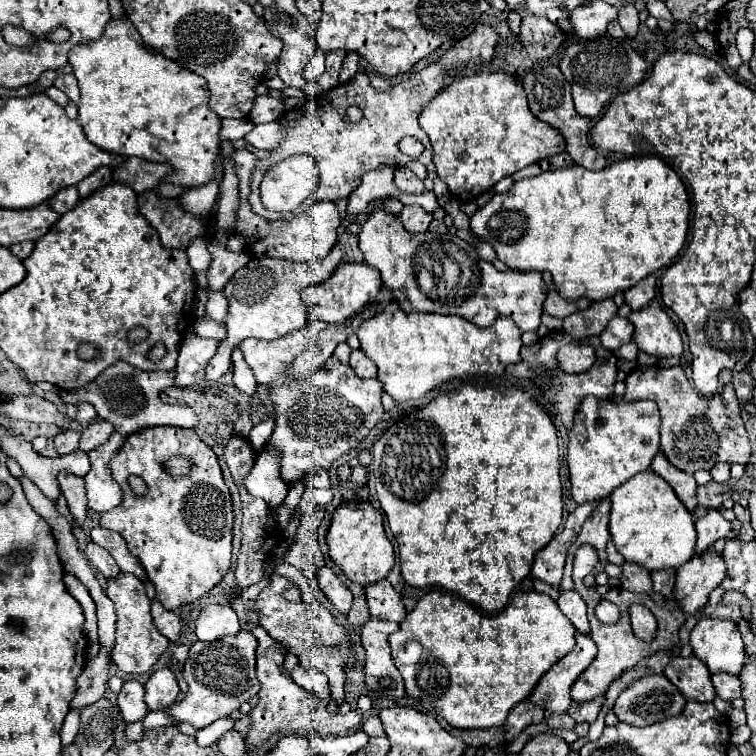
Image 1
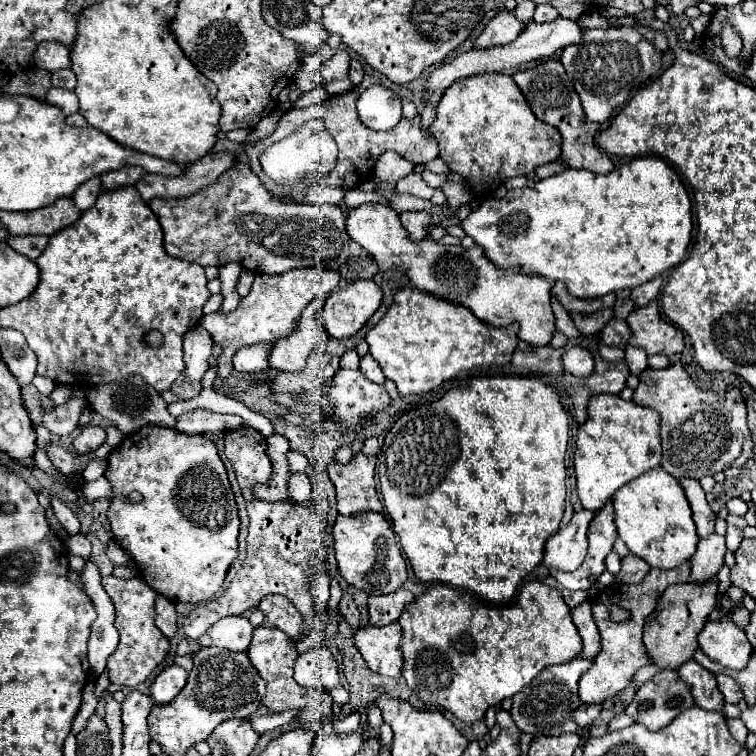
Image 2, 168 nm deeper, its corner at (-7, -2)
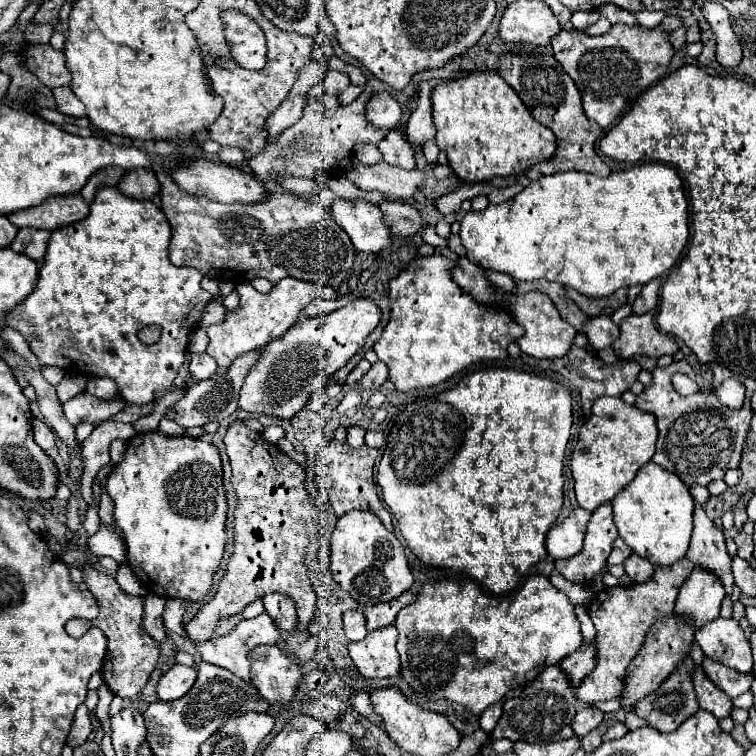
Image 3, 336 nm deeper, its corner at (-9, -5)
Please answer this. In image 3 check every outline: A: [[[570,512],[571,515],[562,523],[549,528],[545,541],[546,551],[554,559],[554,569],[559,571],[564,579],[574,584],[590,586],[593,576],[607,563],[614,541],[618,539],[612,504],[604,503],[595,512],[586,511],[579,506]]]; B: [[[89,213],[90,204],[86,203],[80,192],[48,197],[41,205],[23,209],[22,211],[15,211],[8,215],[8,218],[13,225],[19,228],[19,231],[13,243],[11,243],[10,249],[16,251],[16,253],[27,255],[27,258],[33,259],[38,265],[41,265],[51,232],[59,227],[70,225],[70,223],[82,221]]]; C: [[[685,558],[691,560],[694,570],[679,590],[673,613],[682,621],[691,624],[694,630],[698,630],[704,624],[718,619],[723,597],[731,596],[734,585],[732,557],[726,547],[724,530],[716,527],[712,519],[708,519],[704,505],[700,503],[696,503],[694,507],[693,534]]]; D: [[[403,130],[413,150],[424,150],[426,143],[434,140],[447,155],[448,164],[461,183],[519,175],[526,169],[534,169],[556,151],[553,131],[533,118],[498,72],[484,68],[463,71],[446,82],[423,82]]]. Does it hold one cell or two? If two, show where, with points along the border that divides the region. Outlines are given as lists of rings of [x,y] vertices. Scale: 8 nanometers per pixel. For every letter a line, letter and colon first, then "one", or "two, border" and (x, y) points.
A: two, border (592, 512), (586, 523), (581, 549), (570, 557), (556, 558), (554, 560)
B: two, border (19, 228), (33, 226), (44, 228), (50, 232)
C: two, border (694, 568), (701, 567), (712, 572), (720, 580), (726, 594)
D: two, border (442, 82), (430, 93), (431, 117), (435, 128), (434, 139)

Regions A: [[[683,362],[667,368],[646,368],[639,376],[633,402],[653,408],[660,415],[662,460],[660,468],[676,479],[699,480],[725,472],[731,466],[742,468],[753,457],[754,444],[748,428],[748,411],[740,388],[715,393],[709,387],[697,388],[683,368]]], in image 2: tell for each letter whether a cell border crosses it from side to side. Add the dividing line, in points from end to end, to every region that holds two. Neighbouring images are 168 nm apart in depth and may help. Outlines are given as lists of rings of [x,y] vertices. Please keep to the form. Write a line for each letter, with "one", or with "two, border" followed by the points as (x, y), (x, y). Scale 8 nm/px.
A: one

